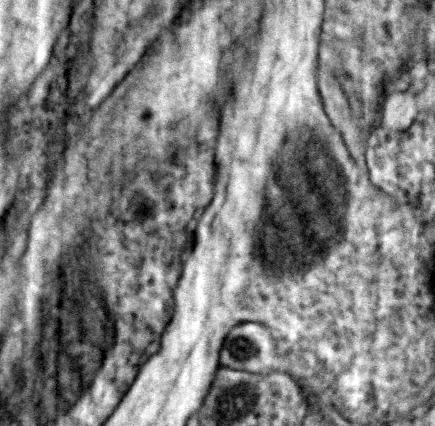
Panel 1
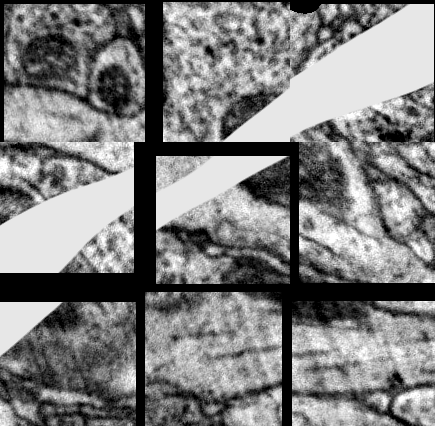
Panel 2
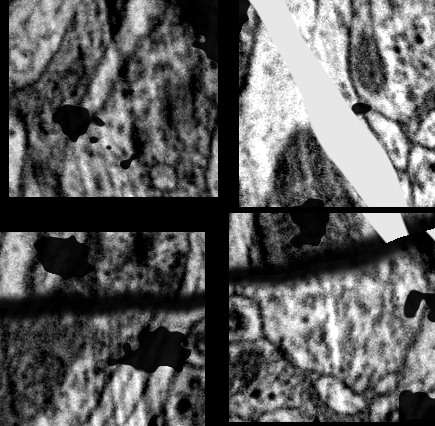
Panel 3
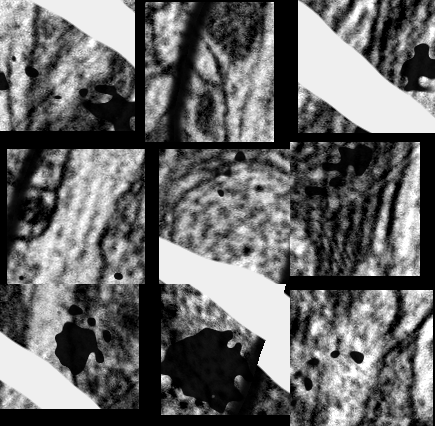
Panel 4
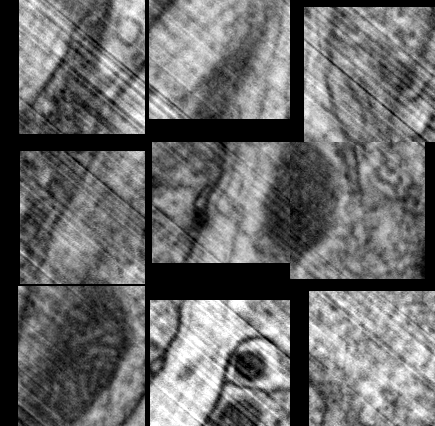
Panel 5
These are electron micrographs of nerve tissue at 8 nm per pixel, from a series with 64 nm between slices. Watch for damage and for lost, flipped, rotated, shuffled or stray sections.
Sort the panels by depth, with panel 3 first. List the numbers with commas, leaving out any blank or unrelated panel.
3, 4, 1, 5, 2

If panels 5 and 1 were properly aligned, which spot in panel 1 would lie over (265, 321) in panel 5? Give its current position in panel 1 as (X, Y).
(260, 305)

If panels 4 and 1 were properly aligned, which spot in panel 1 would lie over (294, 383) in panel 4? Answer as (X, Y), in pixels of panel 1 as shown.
(147, 151)

